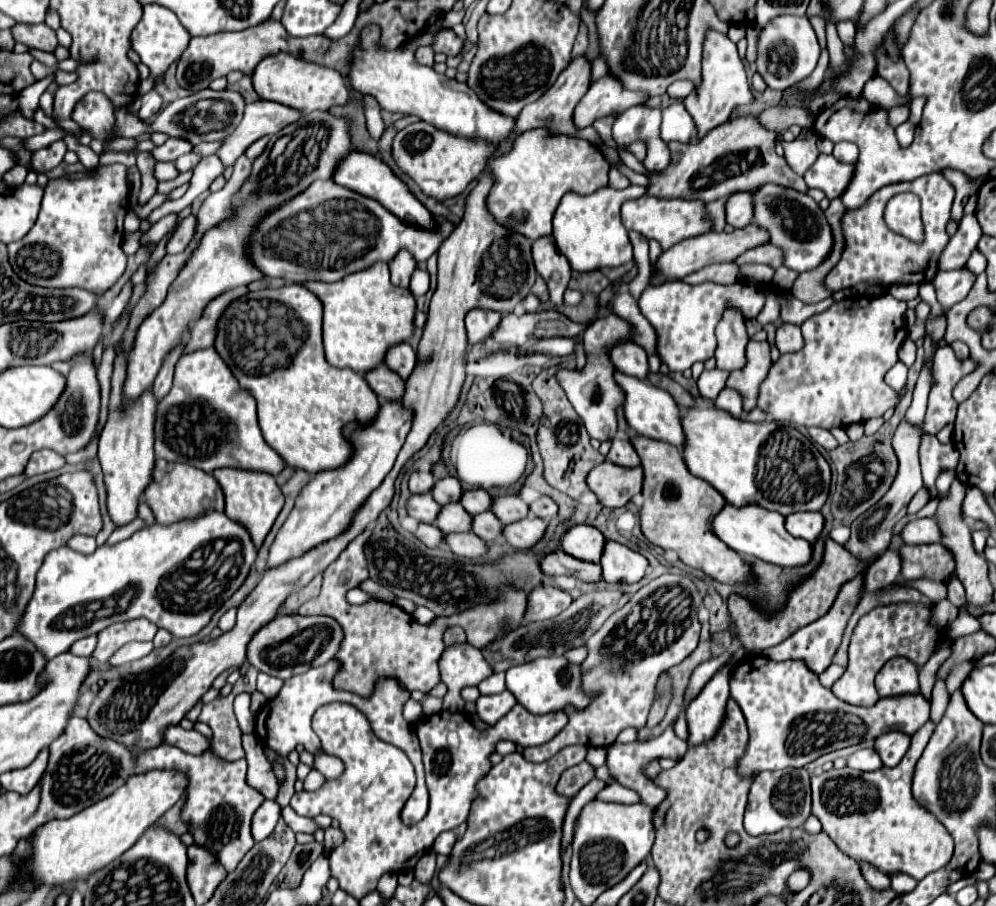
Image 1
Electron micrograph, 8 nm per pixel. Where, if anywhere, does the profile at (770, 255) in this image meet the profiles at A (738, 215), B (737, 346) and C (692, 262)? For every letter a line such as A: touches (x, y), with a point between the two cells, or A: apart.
A: apart
B: apart
C: touches (750, 248)

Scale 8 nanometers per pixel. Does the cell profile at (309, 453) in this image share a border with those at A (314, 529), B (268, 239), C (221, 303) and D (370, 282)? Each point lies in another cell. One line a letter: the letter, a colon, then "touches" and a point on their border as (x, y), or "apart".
A: touches (351, 441)
B: touches (294, 283)
C: touches (224, 314)
D: touches (322, 335)

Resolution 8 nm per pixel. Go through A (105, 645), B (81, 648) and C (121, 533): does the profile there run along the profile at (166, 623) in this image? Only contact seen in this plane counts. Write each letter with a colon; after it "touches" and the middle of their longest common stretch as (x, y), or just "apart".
A: touches (128, 620)
B: touches (81, 638)
C: touches (124, 538)

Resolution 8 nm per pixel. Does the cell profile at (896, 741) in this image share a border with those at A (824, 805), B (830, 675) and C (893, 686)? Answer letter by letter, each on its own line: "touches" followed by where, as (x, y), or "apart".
A: touches (903, 755)
B: apart
C: apart

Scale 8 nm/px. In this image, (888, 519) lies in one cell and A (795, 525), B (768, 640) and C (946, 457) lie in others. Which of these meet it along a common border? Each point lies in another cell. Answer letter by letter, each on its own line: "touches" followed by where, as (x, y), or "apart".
A: apart
B: touches (852, 555)
C: touches (918, 459)

